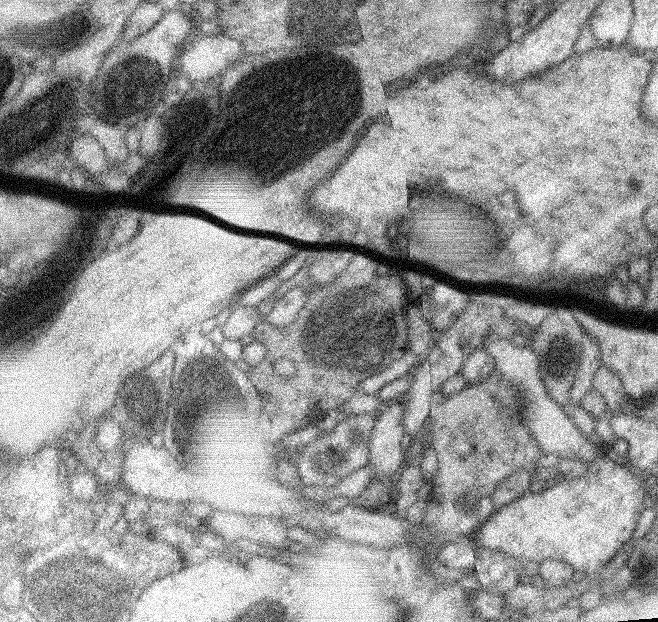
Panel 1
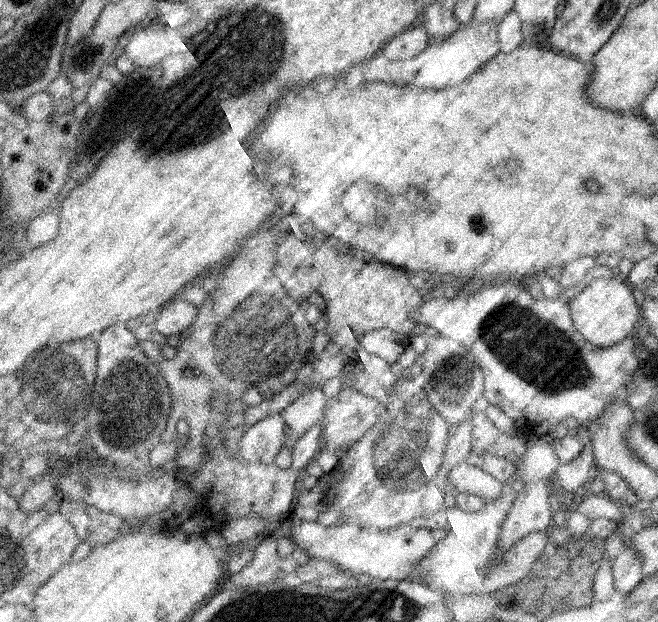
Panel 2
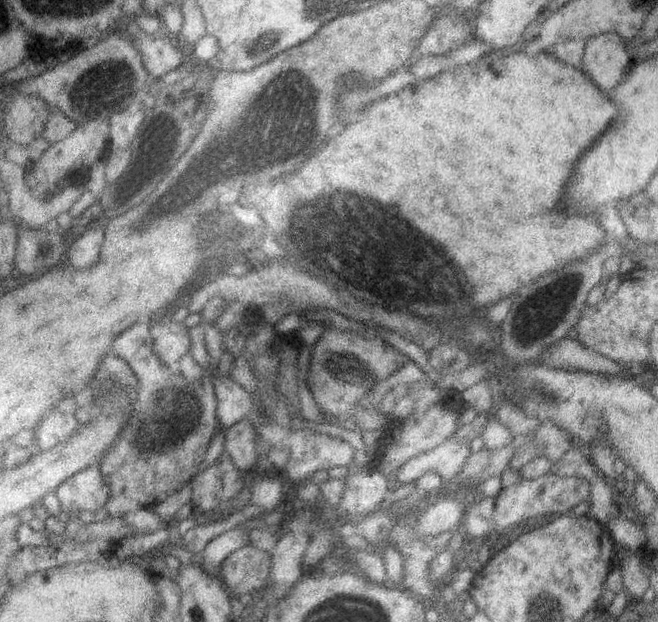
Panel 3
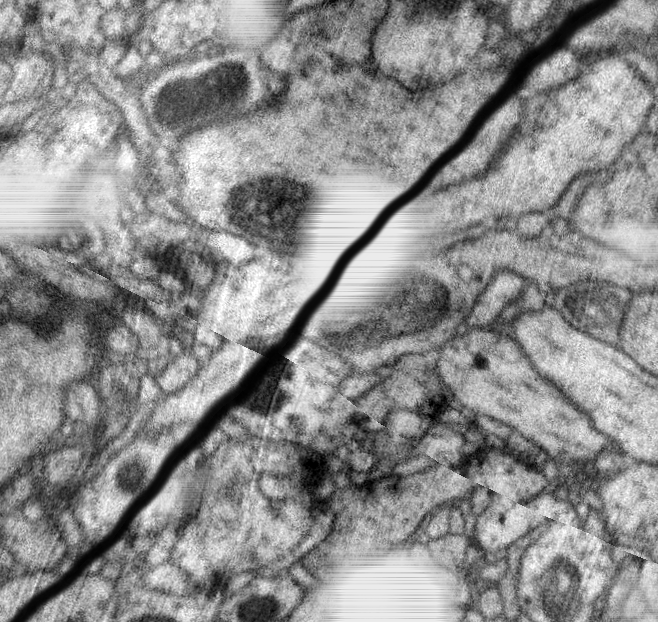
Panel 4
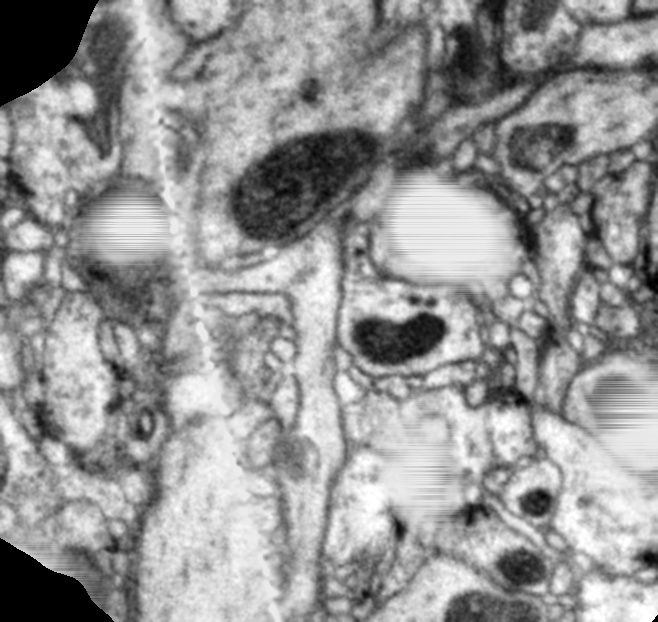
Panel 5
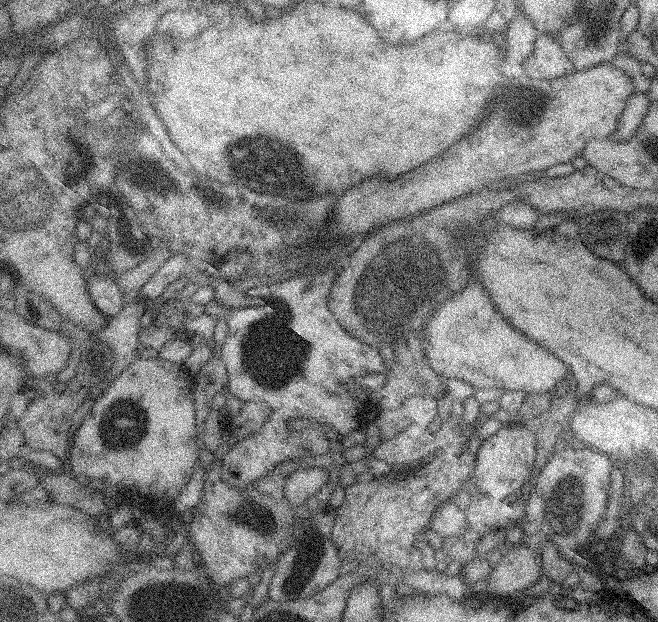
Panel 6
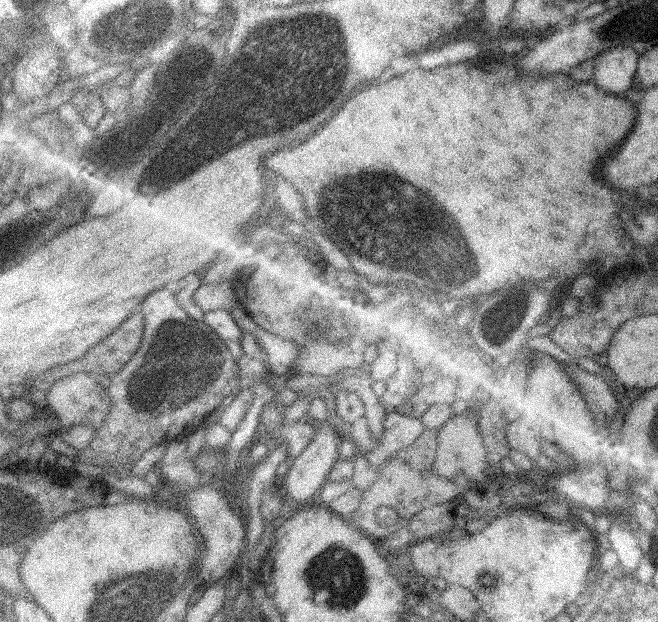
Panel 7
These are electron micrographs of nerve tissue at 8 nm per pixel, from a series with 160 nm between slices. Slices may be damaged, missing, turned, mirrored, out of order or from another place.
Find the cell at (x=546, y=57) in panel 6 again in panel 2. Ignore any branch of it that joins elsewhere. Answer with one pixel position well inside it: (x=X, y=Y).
(x=538, y=4)

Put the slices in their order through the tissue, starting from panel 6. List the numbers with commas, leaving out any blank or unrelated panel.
6, 4, 5, 3, 7, 1, 2

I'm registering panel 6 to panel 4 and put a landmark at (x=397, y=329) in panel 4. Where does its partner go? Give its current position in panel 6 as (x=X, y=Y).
(x=409, y=315)

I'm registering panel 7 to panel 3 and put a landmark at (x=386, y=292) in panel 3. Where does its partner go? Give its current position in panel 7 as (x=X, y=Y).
(x=383, y=251)

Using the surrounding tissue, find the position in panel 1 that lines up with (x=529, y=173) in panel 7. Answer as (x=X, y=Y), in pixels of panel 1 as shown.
(x=545, y=143)

